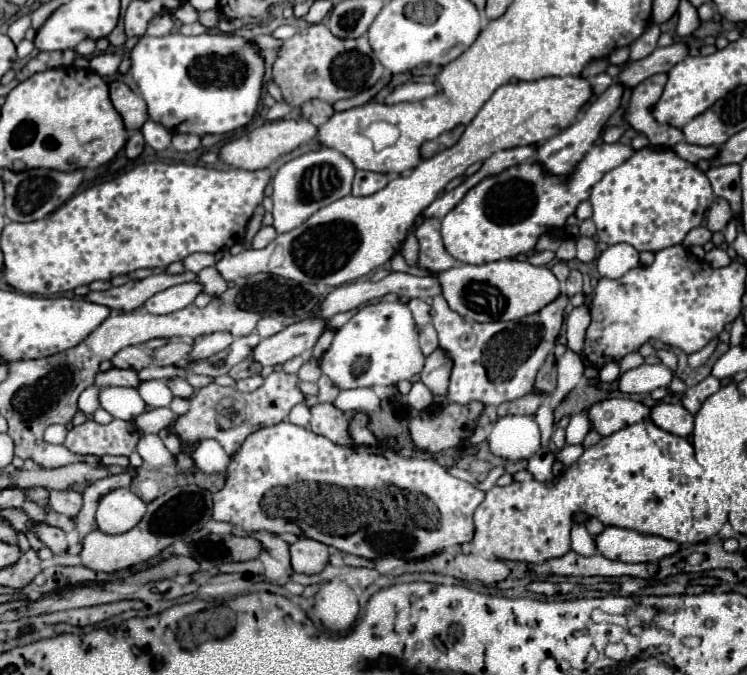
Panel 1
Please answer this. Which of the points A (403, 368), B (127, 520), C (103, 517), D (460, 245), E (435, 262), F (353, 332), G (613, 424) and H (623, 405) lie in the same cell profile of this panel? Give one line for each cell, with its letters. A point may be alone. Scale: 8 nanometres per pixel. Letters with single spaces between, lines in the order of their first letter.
A F
B C
D
E
G H

